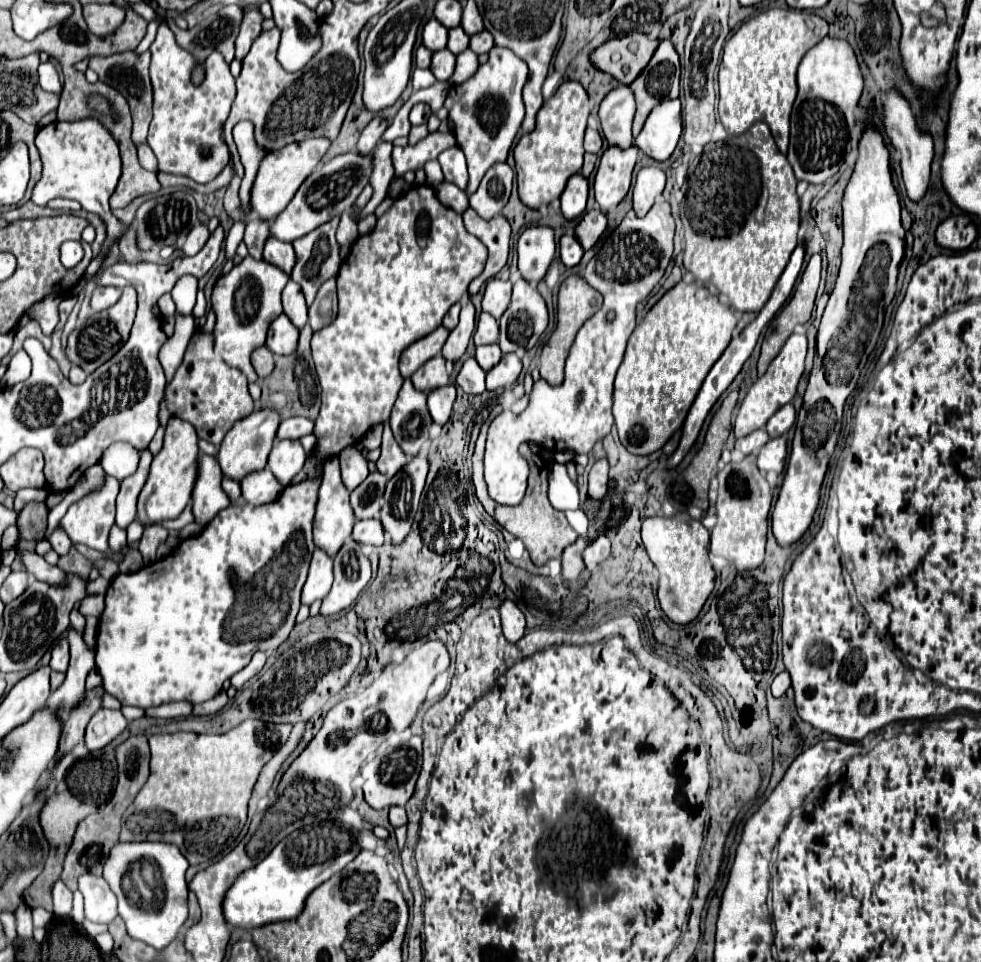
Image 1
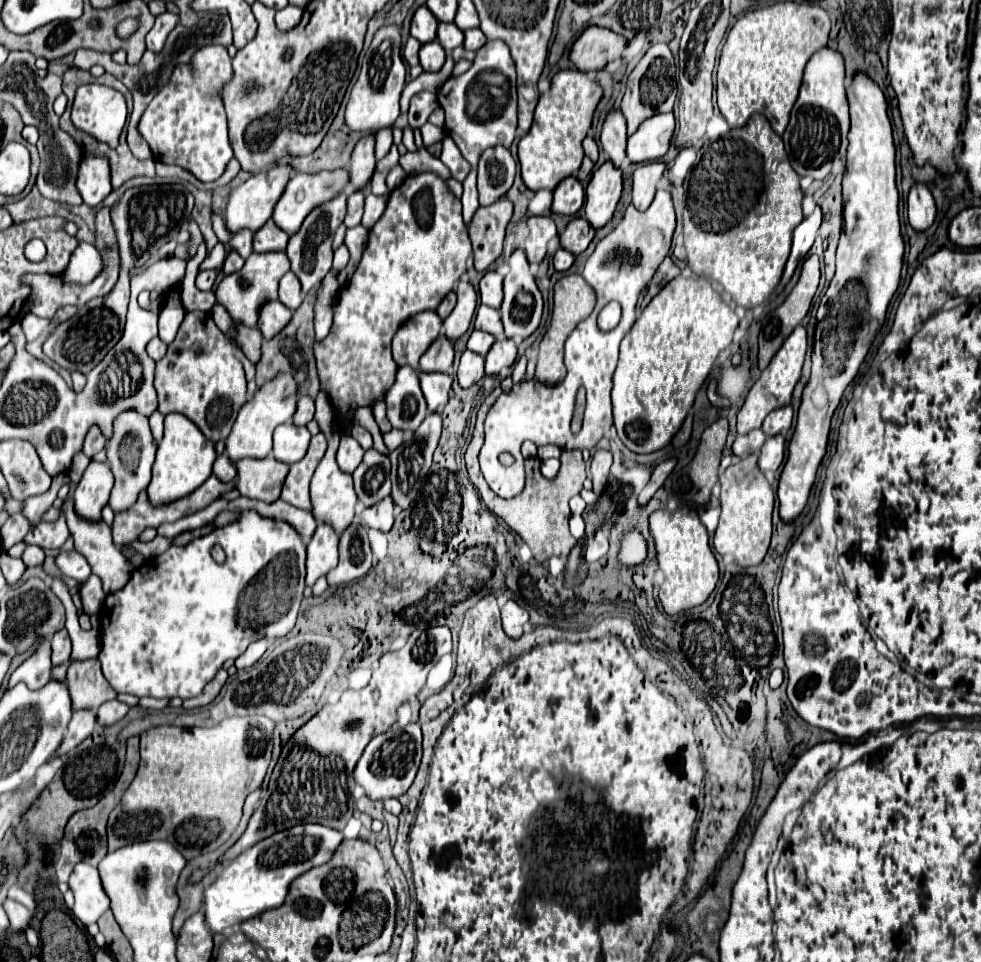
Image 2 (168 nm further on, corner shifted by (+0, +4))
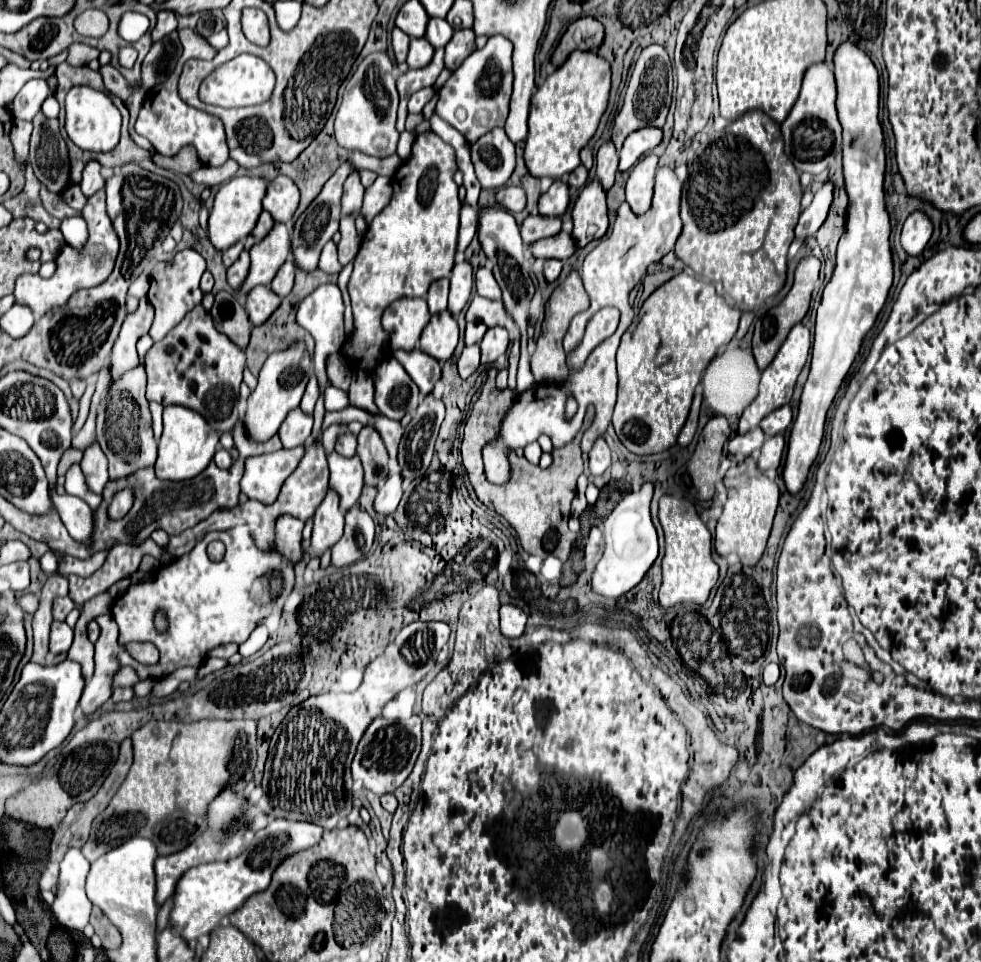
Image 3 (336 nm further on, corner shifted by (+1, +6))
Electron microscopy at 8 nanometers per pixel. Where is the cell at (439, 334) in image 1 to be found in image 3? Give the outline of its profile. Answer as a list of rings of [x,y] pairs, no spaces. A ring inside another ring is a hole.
[[[402,297],[396,299],[382,313],[382,329],[390,337],[392,349],[410,351],[416,347],[422,327],[430,321],[426,299],[422,297]]]

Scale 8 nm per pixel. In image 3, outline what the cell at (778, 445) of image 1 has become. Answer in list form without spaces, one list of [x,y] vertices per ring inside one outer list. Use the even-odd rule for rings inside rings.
[[[774,435],[774,437],[768,437],[762,445],[762,453],[760,453],[760,459],[758,459],[758,467],[762,471],[770,469],[770,467],[778,467],[780,461],[782,461],[782,451],[784,451],[784,437],[782,435]]]

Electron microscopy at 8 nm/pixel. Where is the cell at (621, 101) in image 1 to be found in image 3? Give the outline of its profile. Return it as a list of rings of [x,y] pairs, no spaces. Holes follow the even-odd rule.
[[[604,143],[596,153],[596,177],[604,191],[608,191],[614,185],[614,175],[618,171],[618,155],[614,149],[614,143]]]

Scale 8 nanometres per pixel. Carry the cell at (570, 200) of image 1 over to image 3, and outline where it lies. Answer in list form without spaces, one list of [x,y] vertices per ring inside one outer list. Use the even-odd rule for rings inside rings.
[[[554,181],[552,187],[546,193],[542,193],[542,197],[538,201],[538,211],[544,217],[560,217],[566,211],[568,201],[570,201],[570,197],[568,197],[566,183]]]

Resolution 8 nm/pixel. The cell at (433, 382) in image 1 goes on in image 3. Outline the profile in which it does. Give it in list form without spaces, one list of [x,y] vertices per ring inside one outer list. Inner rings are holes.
[[[442,311],[430,317],[420,337],[420,349],[438,361],[452,357],[458,343],[458,323],[450,311]]]

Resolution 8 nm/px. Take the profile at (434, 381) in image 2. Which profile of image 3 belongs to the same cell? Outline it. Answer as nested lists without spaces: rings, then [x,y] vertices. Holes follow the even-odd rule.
[[[418,347],[412,351],[394,351],[394,357],[400,361],[400,365],[406,369],[406,373],[412,377],[412,381],[418,385],[422,395],[428,395],[434,387],[434,383],[440,379],[440,363],[432,359],[430,355],[424,355]]]

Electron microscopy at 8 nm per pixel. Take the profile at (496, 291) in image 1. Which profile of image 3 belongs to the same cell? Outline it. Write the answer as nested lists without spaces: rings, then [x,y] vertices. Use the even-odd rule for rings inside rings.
[[[480,267],[476,271],[476,293],[486,299],[502,299],[500,287],[488,267]]]

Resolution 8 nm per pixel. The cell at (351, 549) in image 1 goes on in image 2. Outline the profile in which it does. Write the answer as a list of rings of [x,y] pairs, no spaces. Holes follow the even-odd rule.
[[[349,525],[339,537],[339,565],[327,575],[329,587],[351,585],[371,569],[371,549],[363,525]]]

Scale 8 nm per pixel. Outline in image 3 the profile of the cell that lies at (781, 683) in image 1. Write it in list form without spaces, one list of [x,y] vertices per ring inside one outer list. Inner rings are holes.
[[[768,663],[768,665],[764,667],[764,673],[762,673],[764,683],[766,683],[766,685],[774,685],[774,683],[778,681],[778,677],[780,677],[780,667],[778,667],[778,663]]]

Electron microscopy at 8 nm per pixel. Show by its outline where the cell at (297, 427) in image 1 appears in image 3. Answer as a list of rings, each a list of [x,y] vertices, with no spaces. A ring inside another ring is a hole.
[[[312,375],[310,381],[308,381],[308,387],[306,387],[306,393],[302,397],[302,403],[300,403],[300,409],[306,411],[306,413],[312,413],[314,411],[314,405],[318,401],[318,395],[320,395],[320,387],[318,387],[318,379]]]

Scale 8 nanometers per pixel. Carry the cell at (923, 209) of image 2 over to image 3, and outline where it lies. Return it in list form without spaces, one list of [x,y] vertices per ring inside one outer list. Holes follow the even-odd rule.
[[[916,211],[916,213],[912,213],[906,219],[906,223],[902,227],[900,245],[906,251],[906,255],[918,257],[924,251],[930,235],[932,235],[932,223],[930,223],[930,219],[924,213]]]

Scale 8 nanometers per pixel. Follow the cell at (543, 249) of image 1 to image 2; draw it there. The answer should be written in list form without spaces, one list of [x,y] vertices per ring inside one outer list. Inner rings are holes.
[[[529,217],[527,219],[529,235],[525,239],[525,255],[531,265],[537,265],[547,255],[549,241],[557,235],[557,227],[551,217]]]

